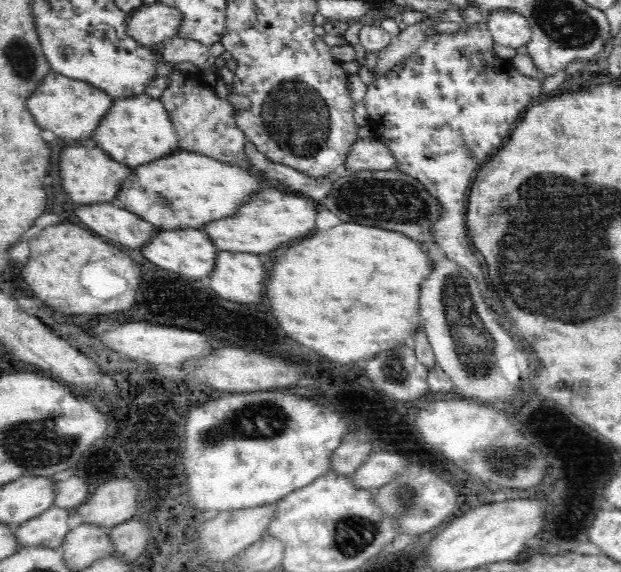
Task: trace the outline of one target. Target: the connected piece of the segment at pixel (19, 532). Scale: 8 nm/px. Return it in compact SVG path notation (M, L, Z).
M52 505L42 515L13 528L12 537L20 549L24 547L59 549L72 524L71 511Z

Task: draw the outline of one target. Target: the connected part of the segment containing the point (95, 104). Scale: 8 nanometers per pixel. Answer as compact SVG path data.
M52 71L47 76L44 88L28 100L32 114L36 116L36 122L42 124L42 128L54 132L59 138L80 141L82 138L93 138L95 132L103 126L102 120L111 115L116 100L112 99L105 90L89 84L86 80L68 78L59 72Z

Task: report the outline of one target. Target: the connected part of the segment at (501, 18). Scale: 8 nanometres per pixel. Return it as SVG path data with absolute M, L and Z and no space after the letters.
M494 8L488 12L484 21L493 41L502 46L520 48L531 40L531 24L521 12L512 8Z

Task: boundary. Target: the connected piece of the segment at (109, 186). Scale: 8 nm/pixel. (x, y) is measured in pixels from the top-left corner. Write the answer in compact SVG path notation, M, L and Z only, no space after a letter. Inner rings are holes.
M81 145L73 148L58 146L56 156L59 158L64 192L70 195L76 204L80 204L80 207L92 207L104 203L115 204L124 190L124 180L134 178L132 176L134 172L130 168L114 160L99 146L95 148L85 148Z

